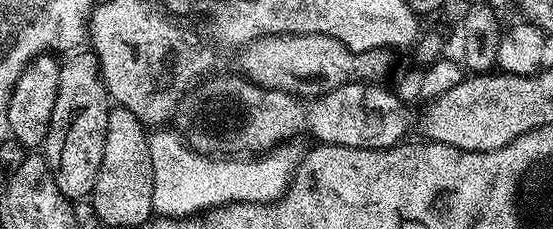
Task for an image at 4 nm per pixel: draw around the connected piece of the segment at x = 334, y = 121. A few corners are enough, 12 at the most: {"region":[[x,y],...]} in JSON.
{"region":[[350,82],[308,109],[317,142],[391,149],[409,106],[380,83]]}

